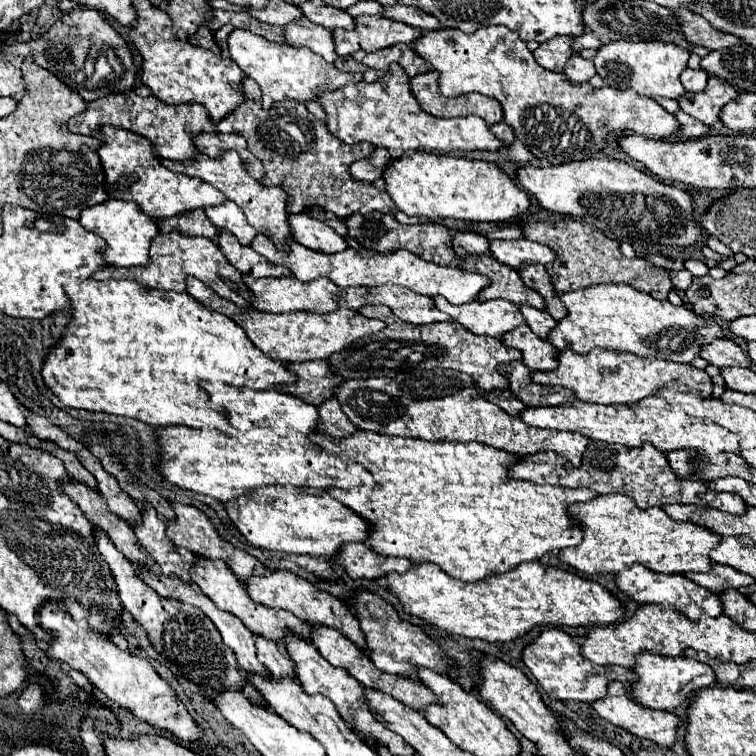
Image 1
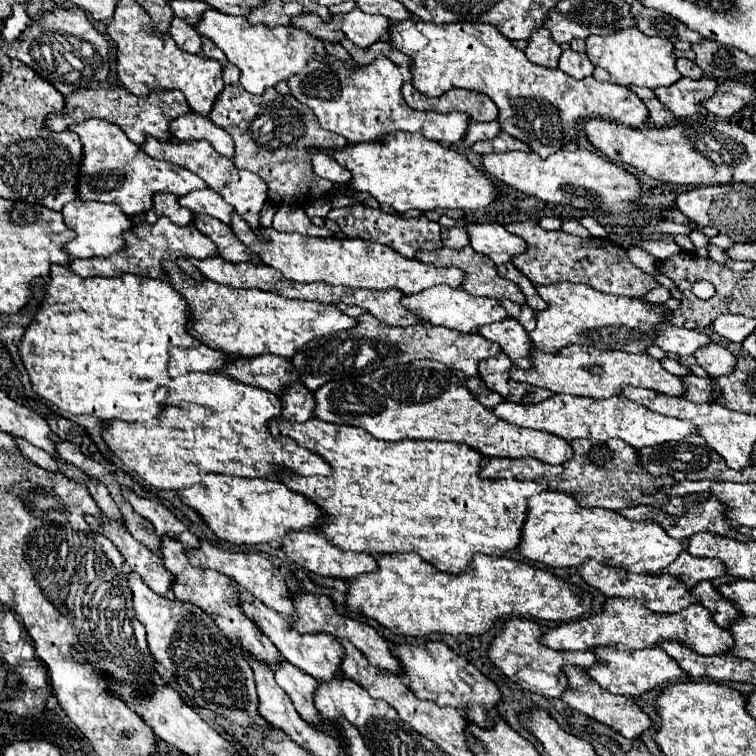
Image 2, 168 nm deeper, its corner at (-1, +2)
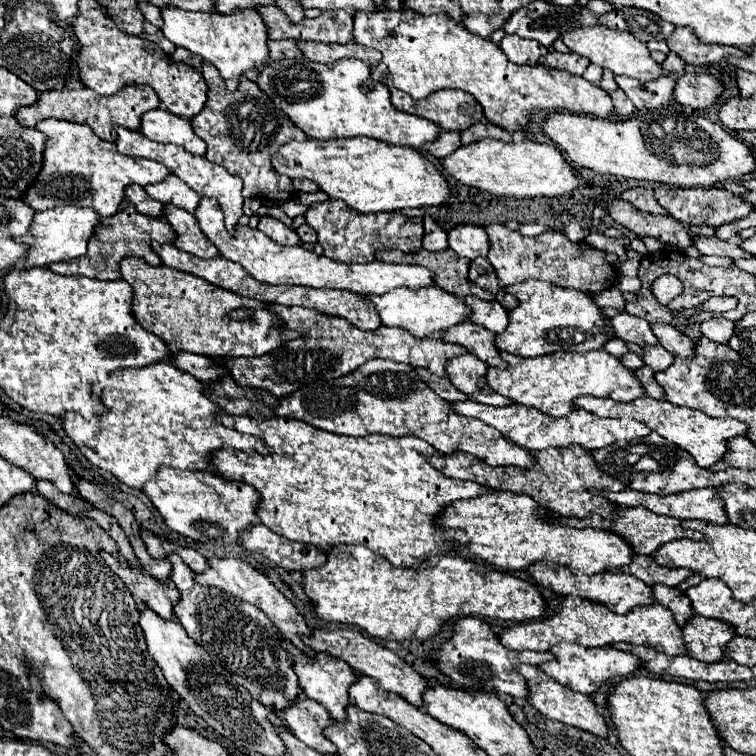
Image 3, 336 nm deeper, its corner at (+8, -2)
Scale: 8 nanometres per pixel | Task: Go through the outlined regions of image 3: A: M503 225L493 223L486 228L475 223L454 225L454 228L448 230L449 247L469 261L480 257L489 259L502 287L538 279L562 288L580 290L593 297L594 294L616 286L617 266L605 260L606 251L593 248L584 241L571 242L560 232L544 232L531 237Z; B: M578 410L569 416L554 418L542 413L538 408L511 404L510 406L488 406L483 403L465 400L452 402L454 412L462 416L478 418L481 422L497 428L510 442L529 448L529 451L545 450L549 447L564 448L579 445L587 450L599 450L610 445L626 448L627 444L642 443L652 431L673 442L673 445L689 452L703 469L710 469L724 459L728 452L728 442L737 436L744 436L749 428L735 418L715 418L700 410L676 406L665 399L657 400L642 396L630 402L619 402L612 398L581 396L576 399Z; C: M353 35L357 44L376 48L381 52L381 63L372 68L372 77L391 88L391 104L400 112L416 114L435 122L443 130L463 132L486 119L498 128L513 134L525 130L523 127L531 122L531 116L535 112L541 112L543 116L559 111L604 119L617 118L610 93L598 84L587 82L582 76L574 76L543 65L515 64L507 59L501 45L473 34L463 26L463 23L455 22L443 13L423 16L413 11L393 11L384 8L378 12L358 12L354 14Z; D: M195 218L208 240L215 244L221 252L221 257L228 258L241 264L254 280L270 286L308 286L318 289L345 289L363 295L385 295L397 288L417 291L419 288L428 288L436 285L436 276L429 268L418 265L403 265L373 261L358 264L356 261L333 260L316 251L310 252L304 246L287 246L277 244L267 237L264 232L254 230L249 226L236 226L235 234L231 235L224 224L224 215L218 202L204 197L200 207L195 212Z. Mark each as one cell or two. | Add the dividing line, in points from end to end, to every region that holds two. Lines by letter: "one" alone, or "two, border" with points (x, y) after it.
A: two, border (485, 228), (484, 230), (489, 240), (489, 249), (486, 256)
B: two, border (578, 409), (586, 409), (600, 416), (632, 417), (646, 423), (652, 430)
C: two, border (391, 88), (405, 91), (416, 100), (443, 88), (462, 89), (480, 105), (484, 118)
D: one

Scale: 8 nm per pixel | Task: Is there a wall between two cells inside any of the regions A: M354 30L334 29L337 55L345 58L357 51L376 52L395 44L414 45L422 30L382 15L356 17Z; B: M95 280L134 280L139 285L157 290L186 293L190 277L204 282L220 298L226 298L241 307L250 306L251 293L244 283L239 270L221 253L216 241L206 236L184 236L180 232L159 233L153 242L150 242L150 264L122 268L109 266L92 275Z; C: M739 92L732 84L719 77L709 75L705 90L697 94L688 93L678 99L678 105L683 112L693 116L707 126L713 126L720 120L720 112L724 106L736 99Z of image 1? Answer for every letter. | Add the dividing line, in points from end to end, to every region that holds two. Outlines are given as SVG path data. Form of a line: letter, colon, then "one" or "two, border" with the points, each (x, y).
A: one
B: one
C: one

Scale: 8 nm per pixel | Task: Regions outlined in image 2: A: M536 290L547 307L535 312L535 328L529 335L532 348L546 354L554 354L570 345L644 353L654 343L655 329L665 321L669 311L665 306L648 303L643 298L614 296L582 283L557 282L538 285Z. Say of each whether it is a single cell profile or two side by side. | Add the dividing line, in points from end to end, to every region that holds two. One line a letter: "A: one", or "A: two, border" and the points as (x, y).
A: one

